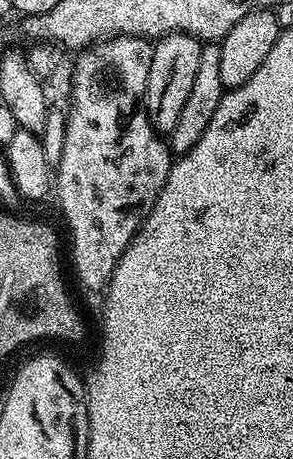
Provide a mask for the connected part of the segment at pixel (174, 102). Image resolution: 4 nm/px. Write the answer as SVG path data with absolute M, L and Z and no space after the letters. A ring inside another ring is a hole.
M167 34L152 45L153 60L149 64L149 80L143 93L142 109L146 110L156 134L167 136L177 122L181 108L189 97L202 45L192 34Z

